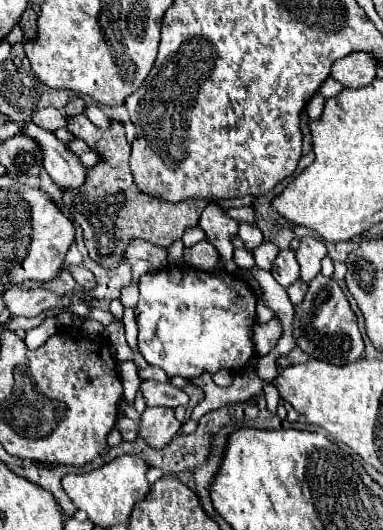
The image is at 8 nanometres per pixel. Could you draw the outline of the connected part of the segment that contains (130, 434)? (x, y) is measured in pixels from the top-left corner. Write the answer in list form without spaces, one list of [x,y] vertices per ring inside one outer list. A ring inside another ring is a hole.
[[[125,415],[119,417],[115,427],[121,431],[121,435],[123,435],[125,441],[135,441],[137,439],[137,427],[135,427],[135,423],[129,417],[125,417]]]

